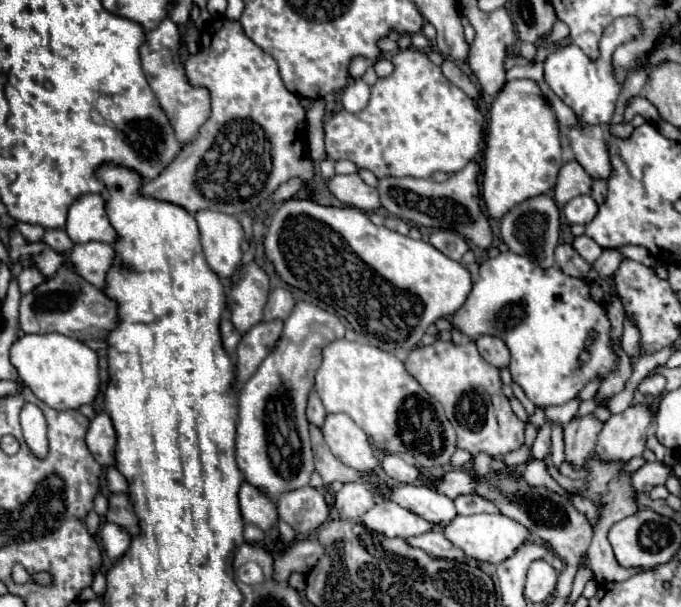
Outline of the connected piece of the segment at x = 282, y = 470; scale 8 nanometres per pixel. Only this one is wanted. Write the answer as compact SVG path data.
M298 301L290 317L284 321L284 331L276 347L238 395L240 415L236 427L236 461L244 479L264 491L272 501L286 491L310 483L314 455L306 419L308 391L314 389L314 375L318 369L316 365L322 359L322 347L342 337L344 325L334 313L310 301Z

